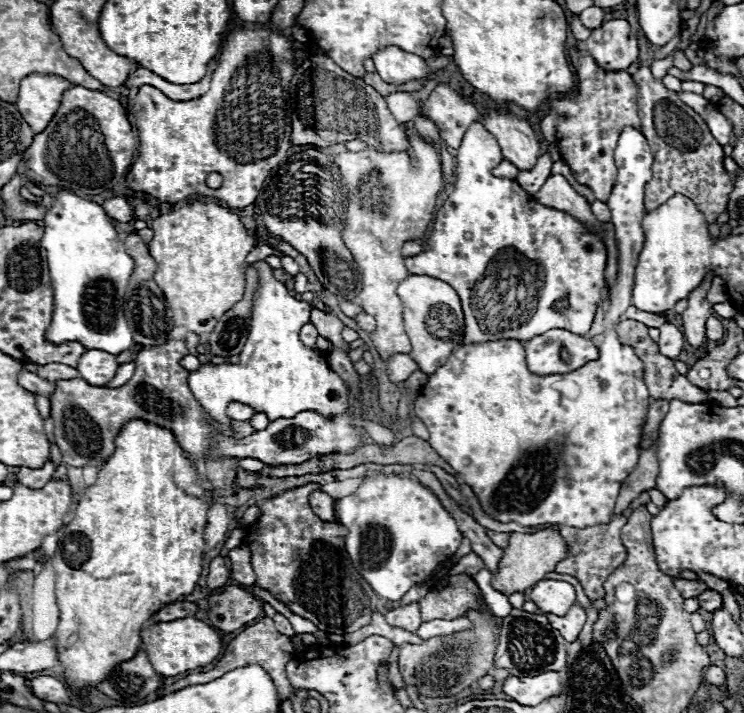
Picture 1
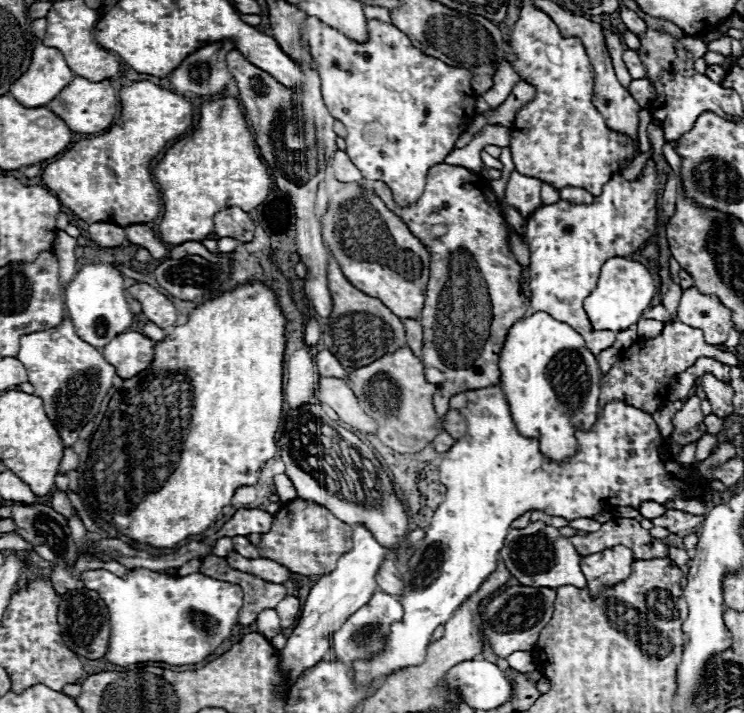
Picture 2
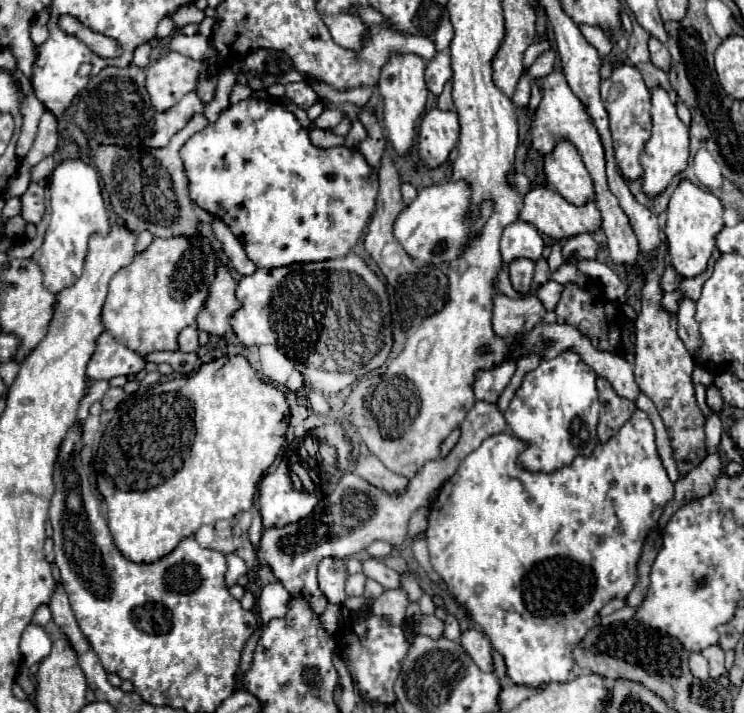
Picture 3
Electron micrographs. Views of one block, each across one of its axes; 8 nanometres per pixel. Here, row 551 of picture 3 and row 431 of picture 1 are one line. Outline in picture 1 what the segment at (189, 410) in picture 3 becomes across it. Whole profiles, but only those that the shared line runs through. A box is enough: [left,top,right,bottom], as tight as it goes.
[52,420,212,690]

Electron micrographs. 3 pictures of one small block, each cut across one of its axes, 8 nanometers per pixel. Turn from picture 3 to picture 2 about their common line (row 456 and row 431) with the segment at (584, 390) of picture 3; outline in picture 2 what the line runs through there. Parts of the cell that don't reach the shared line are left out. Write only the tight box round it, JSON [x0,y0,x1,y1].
[500,312,600,462]

